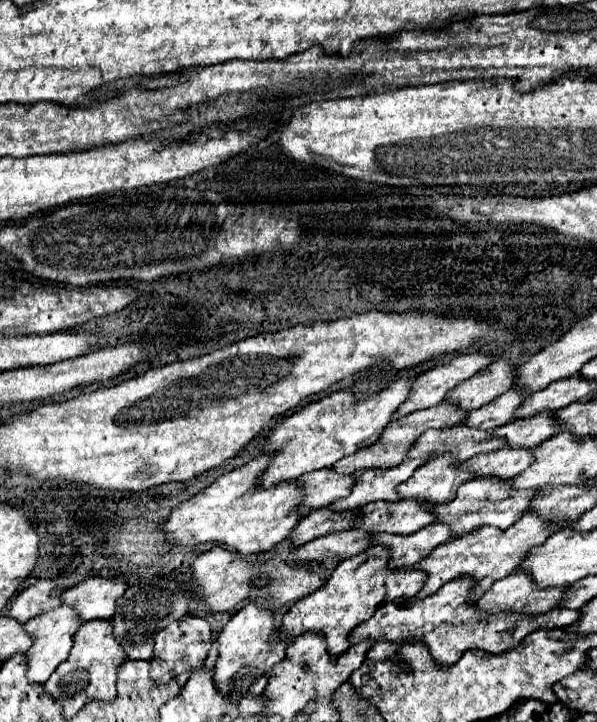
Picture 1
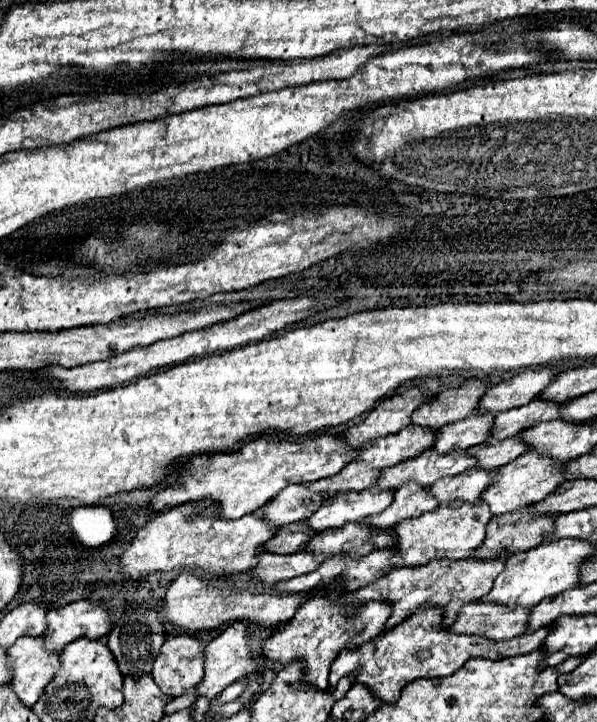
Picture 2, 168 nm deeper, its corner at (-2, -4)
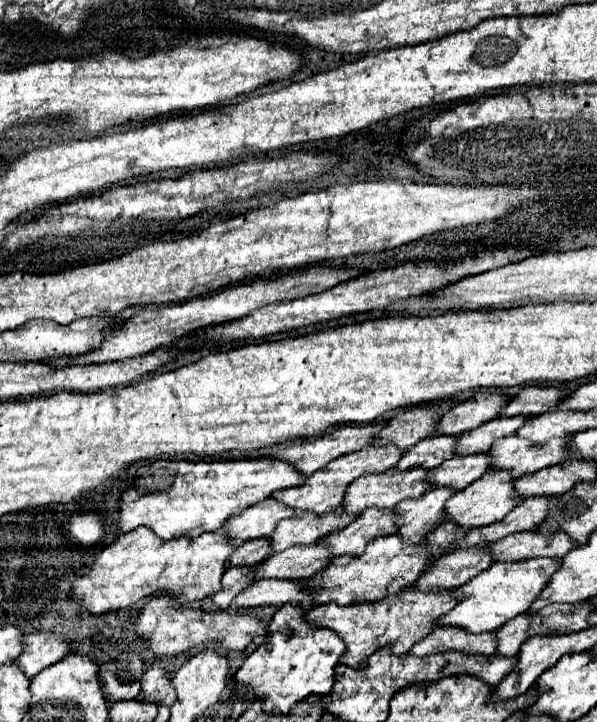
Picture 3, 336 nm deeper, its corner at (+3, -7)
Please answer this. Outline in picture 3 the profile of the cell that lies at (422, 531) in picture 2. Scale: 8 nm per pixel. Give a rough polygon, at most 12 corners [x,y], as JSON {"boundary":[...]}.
{"boundary":[[445,521],[419,545],[373,539],[331,559],[315,603],[377,601],[413,585],[465,535]]}

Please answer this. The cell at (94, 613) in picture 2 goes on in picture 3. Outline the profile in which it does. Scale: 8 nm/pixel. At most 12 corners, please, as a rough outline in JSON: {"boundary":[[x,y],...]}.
{"boundary":[[49,631],[23,637],[19,667],[35,677],[73,645]]}

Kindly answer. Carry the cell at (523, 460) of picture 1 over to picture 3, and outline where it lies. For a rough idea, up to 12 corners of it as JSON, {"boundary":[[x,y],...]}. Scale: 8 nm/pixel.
{"boundary":[[433,487],[395,507],[399,535],[417,543],[447,519],[445,503],[457,491]]}

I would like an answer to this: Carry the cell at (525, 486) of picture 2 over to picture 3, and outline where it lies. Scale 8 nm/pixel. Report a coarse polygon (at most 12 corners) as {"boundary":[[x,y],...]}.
{"boundary":[[489,469],[447,503],[463,527],[497,523],[523,497]]}

